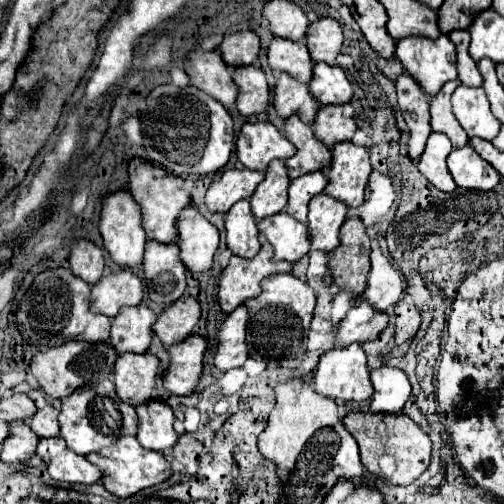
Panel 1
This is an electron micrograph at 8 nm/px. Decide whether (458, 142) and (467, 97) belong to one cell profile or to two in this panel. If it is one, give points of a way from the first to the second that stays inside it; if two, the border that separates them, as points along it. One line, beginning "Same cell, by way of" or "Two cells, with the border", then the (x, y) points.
Two cells, with the border (460, 83), (451, 96), (452, 111), (457, 122), (463, 127), (469, 138)

